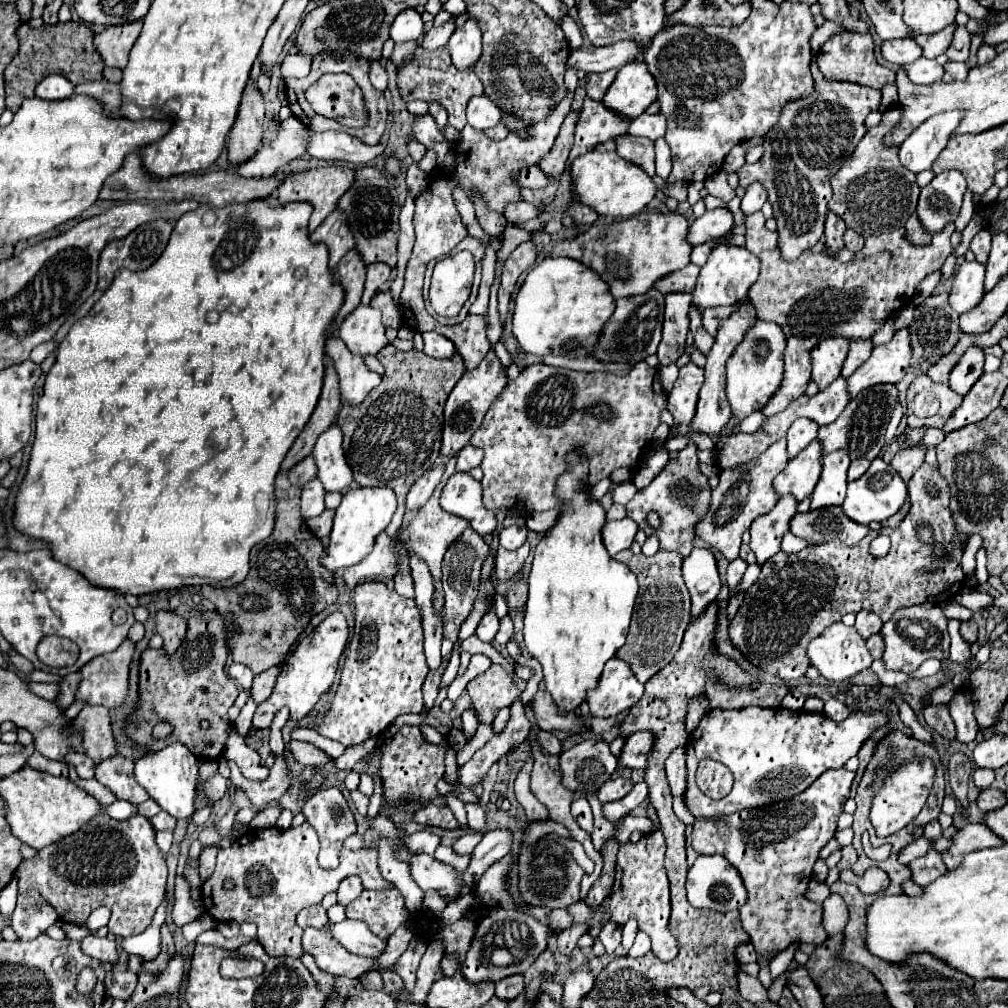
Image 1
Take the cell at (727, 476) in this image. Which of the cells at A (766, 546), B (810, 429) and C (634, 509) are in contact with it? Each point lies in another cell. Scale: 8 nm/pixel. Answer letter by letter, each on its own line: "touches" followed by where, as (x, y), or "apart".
A: touches (764, 513)
B: touches (786, 448)
C: touches (705, 514)

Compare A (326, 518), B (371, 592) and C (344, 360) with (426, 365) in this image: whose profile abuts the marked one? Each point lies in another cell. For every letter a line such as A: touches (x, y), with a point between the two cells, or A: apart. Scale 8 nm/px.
A: apart
B: touches (402, 595)
C: touches (365, 396)

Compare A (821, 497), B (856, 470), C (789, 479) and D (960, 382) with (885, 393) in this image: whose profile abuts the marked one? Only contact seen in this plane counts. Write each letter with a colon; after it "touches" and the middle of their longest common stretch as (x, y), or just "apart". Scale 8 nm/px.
A: touches (840, 448)
B: touches (862, 458)
C: touches (821, 443)
D: apart

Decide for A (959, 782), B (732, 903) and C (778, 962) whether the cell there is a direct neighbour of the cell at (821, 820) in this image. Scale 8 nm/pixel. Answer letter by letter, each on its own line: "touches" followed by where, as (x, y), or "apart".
A: apart
B: touches (734, 868)
C: touches (783, 949)

